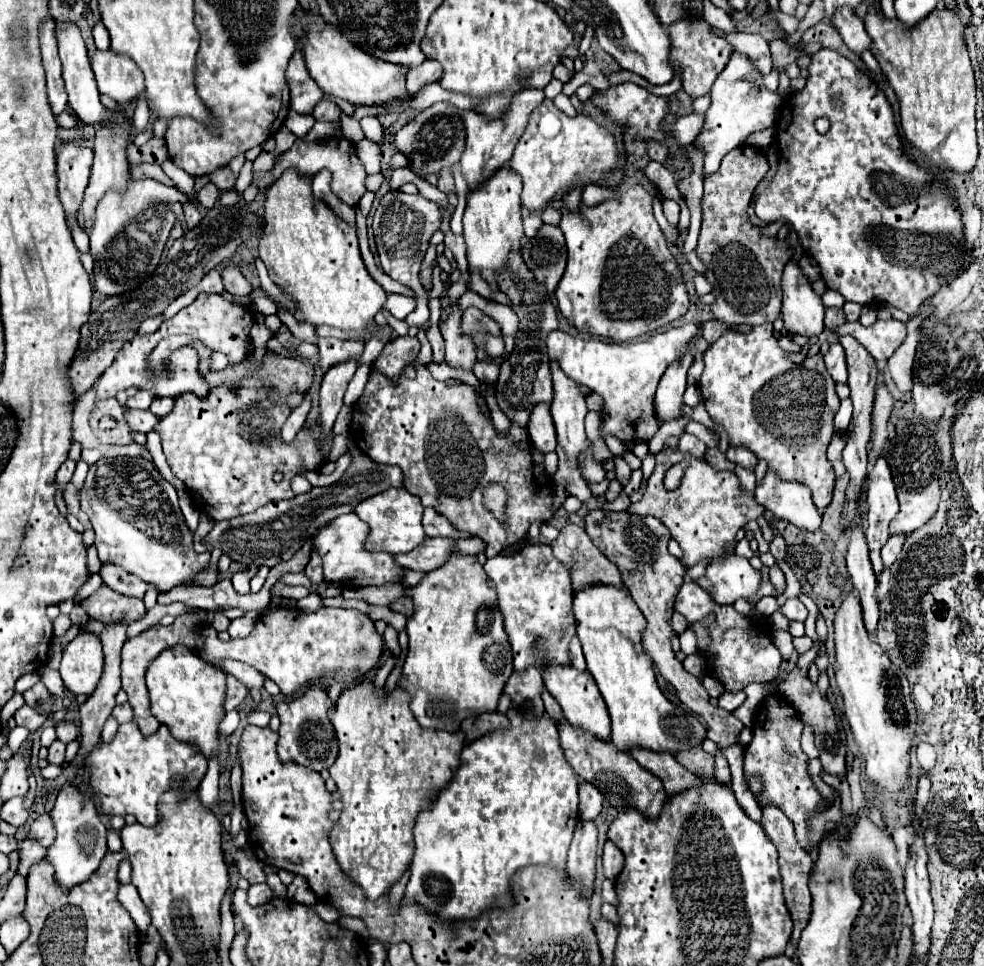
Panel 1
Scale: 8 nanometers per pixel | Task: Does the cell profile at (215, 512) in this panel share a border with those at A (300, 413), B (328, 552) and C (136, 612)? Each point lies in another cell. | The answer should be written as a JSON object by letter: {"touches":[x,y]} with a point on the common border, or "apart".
{"A":{"touches":[281,428]},"B":"apart","C":"apart"}

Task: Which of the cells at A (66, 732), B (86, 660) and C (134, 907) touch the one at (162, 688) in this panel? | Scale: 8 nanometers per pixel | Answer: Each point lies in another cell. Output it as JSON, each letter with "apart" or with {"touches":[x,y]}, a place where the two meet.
{"A":"apart","B":"apart","C":"apart"}

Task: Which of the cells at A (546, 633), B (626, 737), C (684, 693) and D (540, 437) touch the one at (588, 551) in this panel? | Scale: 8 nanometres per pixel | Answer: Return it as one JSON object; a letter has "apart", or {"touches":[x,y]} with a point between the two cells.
{"A":{"touches":[563,566]},"B":{"touches":[590,587]},"C":{"touches":[600,550]},"D":"apart"}

